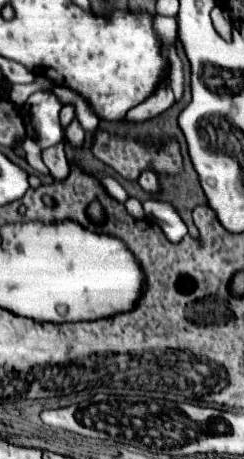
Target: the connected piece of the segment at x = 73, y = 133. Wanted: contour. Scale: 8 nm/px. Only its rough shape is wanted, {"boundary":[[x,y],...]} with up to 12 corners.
{"boundary":[[78,120],[66,128],[66,140],[72,148],[82,148],[84,132]]}

